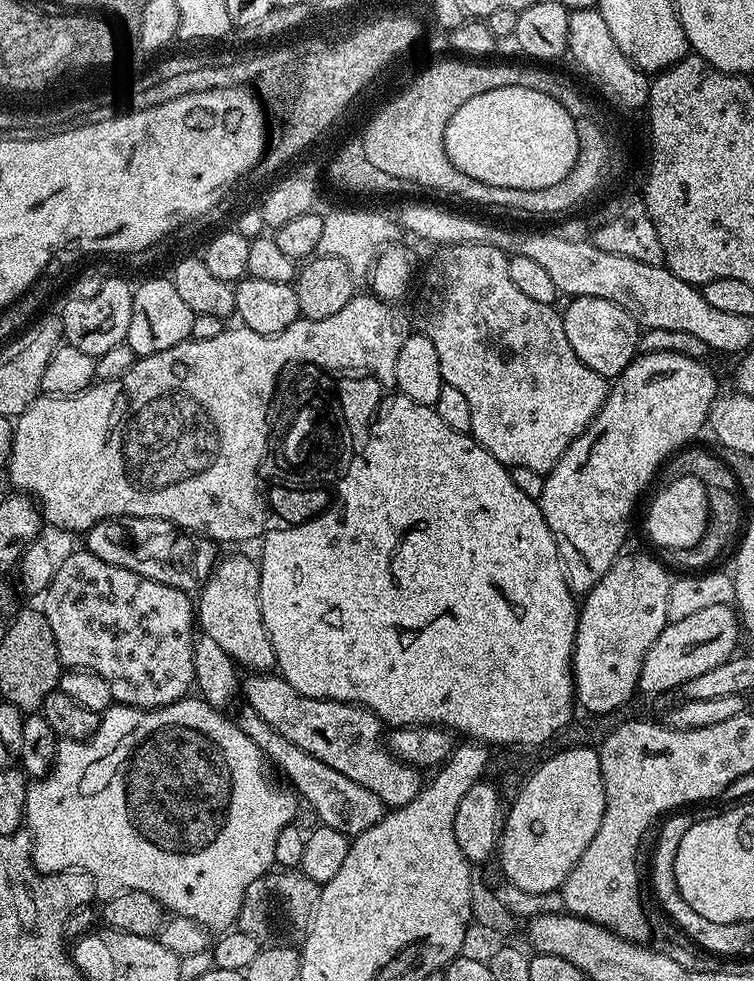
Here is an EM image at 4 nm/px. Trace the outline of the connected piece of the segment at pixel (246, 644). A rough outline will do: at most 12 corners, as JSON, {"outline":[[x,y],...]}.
{"outline":[[219,561],[198,592],[198,628],[241,669],[276,668],[260,565]]}

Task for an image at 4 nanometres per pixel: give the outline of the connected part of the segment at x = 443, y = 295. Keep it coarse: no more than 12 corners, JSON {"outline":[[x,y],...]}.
{"outline":[[445,244],[418,328],[472,439],[551,472],[608,397],[505,249]]}

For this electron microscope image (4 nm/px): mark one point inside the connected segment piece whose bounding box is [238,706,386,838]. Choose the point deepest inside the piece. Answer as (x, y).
(339, 803)

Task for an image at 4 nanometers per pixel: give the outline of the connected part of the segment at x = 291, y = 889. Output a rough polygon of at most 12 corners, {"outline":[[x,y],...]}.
{"outline":[[277,867],[250,882],[239,931],[303,941],[321,885]]}

